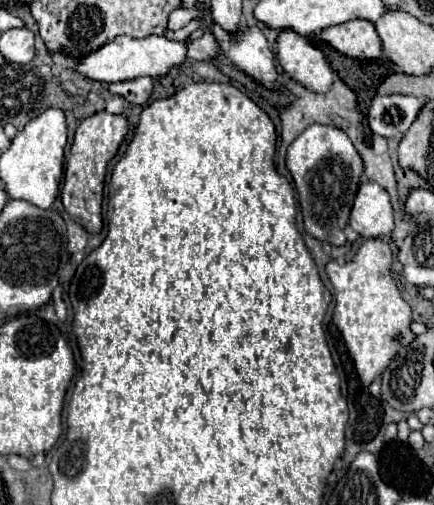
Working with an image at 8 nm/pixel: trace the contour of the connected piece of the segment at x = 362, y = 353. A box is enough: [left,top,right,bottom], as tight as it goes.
[325,238,415,388]

